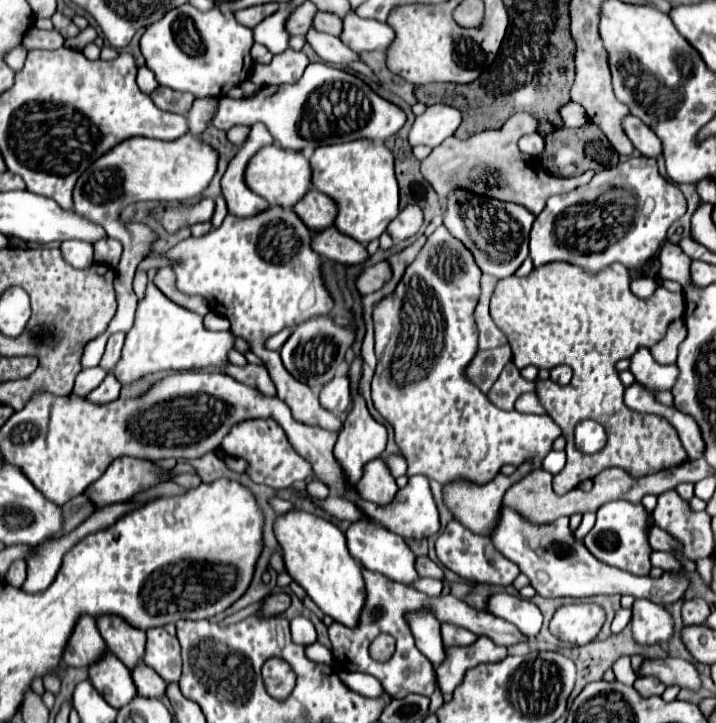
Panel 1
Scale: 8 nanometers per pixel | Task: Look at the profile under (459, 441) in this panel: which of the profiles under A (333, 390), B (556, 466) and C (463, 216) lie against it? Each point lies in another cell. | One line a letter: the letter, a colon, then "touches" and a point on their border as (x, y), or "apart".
A: apart
B: touches (544, 458)
C: touches (464, 245)

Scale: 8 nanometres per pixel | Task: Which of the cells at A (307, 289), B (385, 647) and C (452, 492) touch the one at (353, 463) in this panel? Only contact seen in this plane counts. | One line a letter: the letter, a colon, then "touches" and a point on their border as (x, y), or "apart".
A: touches (342, 425)
B: apart
C: apart

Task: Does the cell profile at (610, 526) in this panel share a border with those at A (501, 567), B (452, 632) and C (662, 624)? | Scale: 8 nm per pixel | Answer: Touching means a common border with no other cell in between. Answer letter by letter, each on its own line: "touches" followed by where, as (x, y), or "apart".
A: apart
B: apart
C: apart

